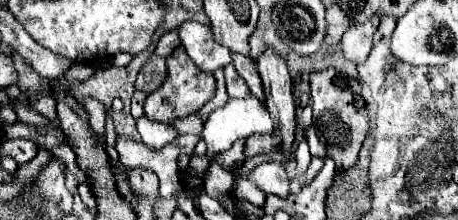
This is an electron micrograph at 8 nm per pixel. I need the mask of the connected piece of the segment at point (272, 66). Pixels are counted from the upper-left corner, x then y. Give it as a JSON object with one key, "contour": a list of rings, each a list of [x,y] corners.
{"contour":[[[267,50],[259,56],[257,70],[263,82],[265,92],[265,106],[275,122],[275,128],[281,136],[281,152],[287,158],[291,156],[291,148],[295,142],[295,102],[293,102],[293,82],[285,62],[273,52]]]}

